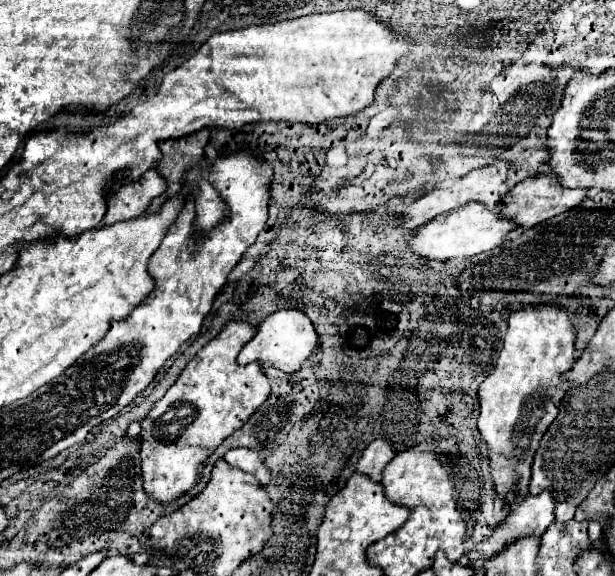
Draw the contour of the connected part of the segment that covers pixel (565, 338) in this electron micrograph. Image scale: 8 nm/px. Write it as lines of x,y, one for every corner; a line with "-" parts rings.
552,304
528,306
520,312
512,312
508,318
508,334
504,340
504,348
498,356
496,368
478,388
480,416
476,422
482,442
488,446
492,486
496,494
502,496
502,502
508,502
508,498
516,496
516,504
520,504
528,496
532,458
538,450
544,432
558,416
558,406
570,388
570,382
564,380
564,374
572,370
574,364
574,340
576,340
574,326
568,314

